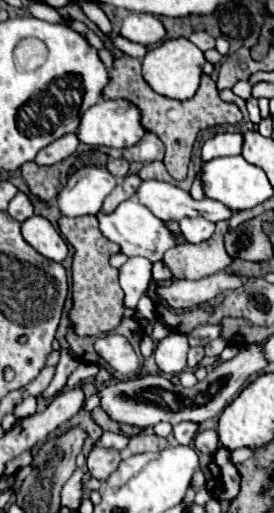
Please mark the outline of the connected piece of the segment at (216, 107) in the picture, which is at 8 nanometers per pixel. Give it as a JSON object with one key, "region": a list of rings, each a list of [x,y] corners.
{"region":[[[119,55],[113,61],[113,65],[109,67],[109,83],[103,89],[103,97],[105,99],[127,99],[135,107],[139,107],[141,123],[143,123],[145,131],[159,135],[159,139],[163,141],[163,145],[165,145],[163,163],[165,163],[167,171],[171,173],[171,177],[177,181],[183,181],[187,177],[187,167],[189,167],[193,143],[195,143],[195,137],[199,135],[199,131],[213,127],[213,125],[219,125],[219,123],[235,125],[241,121],[241,111],[237,109],[237,105],[225,103],[219,99],[217,87],[209,75],[201,77],[201,87],[191,99],[175,101],[175,99],[169,99],[169,97],[155,93],[141,75],[141,61],[127,57],[127,55]]]}

